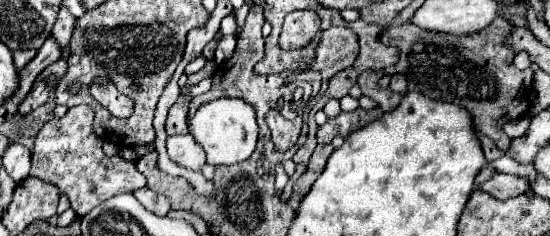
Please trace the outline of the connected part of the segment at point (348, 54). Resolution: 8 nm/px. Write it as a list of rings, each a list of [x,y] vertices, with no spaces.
[[[332,26],[322,34],[320,46],[316,50],[316,66],[322,76],[322,86],[318,94],[324,94],[332,72],[340,72],[352,66],[358,54],[358,36],[346,26]]]

